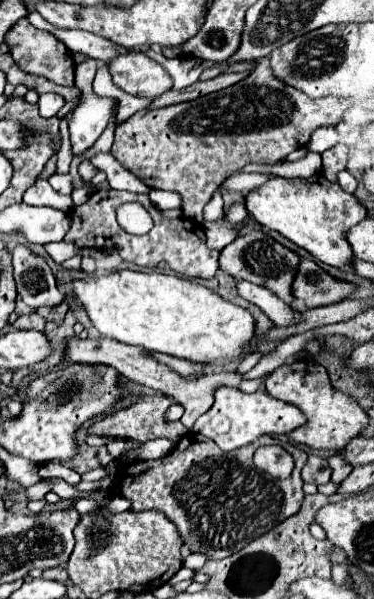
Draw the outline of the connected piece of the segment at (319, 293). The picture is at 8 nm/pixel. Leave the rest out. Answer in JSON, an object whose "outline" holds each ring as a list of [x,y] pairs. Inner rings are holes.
{"outline":[[[303,259],[299,263],[291,289],[293,297],[301,299],[309,309],[337,303],[355,291],[351,283],[333,279],[311,259]]]}

